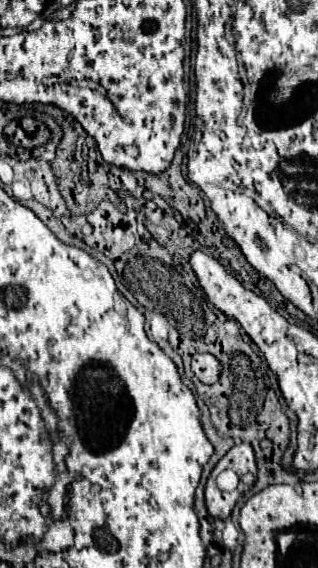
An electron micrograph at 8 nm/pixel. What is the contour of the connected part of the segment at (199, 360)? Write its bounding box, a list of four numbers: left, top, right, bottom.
[192,354,220,384]

